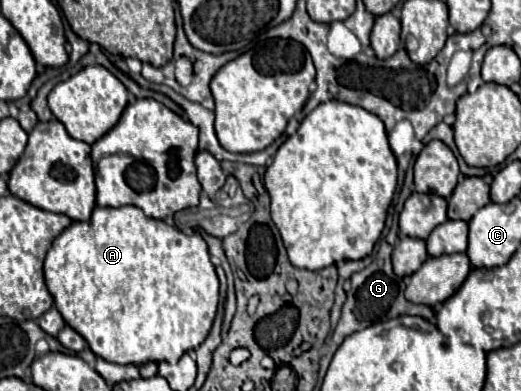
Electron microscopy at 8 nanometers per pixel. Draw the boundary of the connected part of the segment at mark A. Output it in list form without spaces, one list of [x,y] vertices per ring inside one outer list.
[[[96,206],[92,212],[92,218],[88,222],[72,222],[54,242],[52,248],[46,254],[44,260],[44,278],[46,278],[46,286],[54,298],[54,306],[56,310],[62,314],[62,318],[66,320],[68,326],[72,326],[90,346],[90,350],[114,364],[132,364],[132,366],[140,366],[146,362],[174,362],[178,360],[184,352],[198,348],[214,322],[216,316],[216,306],[218,306],[218,276],[216,270],[210,262],[210,254],[208,254],[208,246],[202,240],[200,234],[194,236],[186,236],[180,230],[176,230],[174,226],[164,224],[162,220],[154,220],[148,218],[140,208],[136,206],[120,206],[120,208],[102,208]]]

